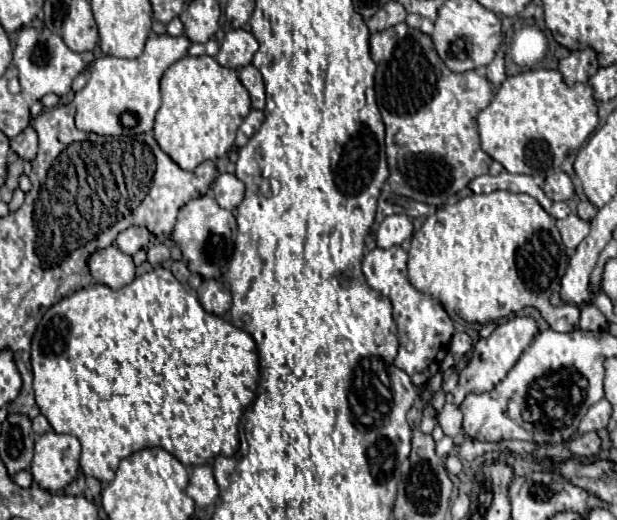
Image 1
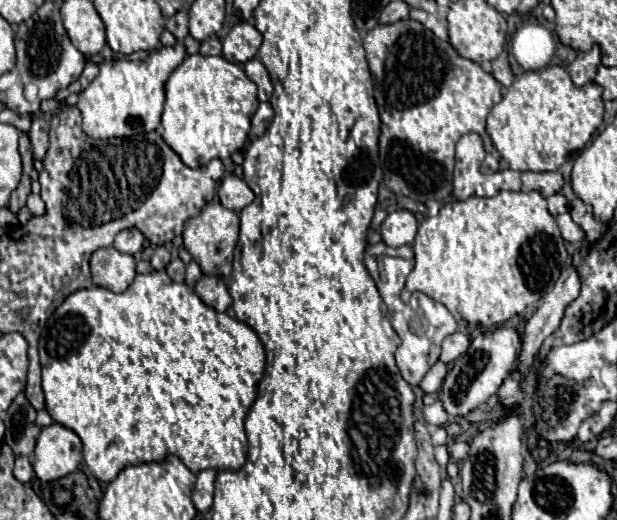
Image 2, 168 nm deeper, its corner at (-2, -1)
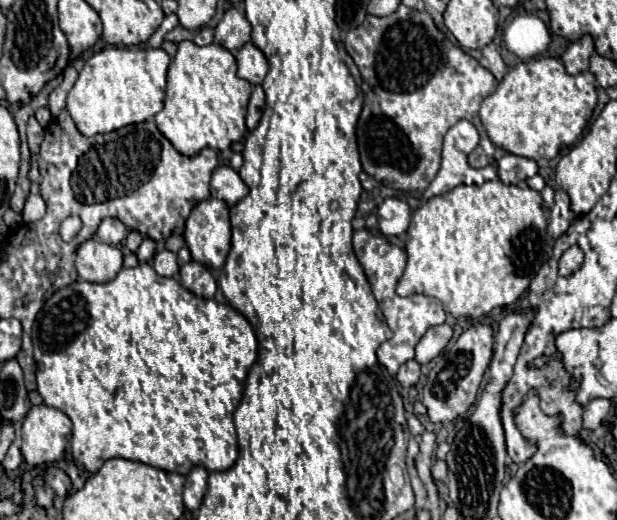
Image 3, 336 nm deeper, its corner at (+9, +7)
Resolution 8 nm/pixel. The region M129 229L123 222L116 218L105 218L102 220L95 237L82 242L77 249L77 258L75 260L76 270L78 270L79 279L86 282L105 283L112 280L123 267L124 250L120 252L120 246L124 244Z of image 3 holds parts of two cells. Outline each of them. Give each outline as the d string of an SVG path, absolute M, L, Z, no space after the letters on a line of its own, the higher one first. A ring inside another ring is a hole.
M109 217L102 220L95 237L111 246L122 246L128 234L129 229L124 226L123 222Z
M97 237L82 242L77 249L75 260L79 279L86 282L105 283L112 280L123 267L124 250L111 246Z

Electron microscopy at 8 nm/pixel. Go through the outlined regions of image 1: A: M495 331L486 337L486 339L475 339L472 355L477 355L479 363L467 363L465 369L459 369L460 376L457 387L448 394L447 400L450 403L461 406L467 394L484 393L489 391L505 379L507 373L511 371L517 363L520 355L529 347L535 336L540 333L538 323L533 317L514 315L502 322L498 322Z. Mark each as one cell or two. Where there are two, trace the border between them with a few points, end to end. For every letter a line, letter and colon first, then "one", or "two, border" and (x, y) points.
A: one

